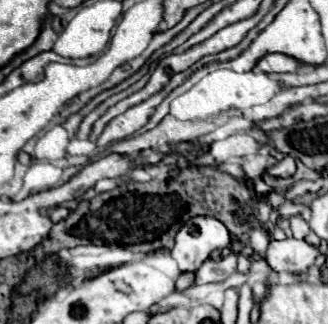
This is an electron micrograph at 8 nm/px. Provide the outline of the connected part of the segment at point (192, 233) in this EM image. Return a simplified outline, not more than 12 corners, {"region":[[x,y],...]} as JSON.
{"region":[[192,217],[176,235],[172,259],[180,273],[196,271],[224,249],[224,225]]}

